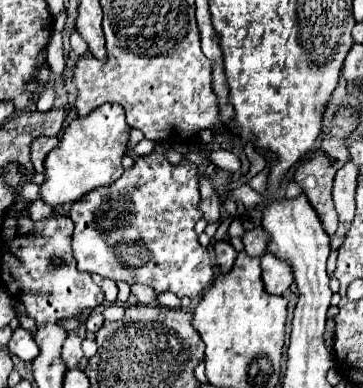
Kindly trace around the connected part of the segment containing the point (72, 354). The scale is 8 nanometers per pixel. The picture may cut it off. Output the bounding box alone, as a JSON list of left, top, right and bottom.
[61,334,83,368]

